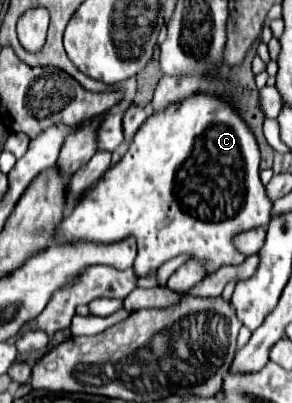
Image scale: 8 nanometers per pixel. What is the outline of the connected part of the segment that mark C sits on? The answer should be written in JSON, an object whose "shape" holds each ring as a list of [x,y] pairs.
{"shape":[[[193,95],[169,105],[163,113],[147,117],[123,159],[113,165],[101,181],[85,191],[75,209],[55,227],[55,245],[111,245],[135,237],[137,277],[155,273],[165,261],[177,255],[187,255],[189,259],[199,261],[205,273],[211,275],[223,265],[241,265],[247,259],[233,245],[233,239],[243,231],[267,225],[271,207],[273,203],[259,179],[259,147],[249,127],[225,101],[211,95]]]}

